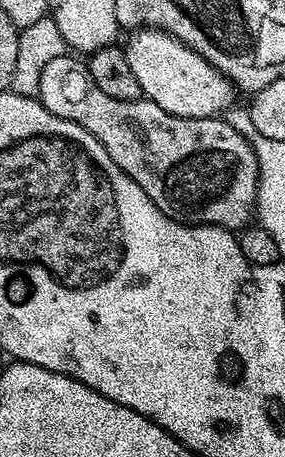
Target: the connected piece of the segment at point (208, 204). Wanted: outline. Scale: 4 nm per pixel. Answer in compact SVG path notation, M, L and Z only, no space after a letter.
M65 55L58 59L50 59L42 71L38 99L50 115L58 115L58 119L66 119L70 123L78 123L78 127L86 127L102 147L106 147L106 155L122 167L142 191L172 221L181 221L183 225L220 225L223 229L240 231L251 222L256 207L256 188L260 182L258 159L248 142L230 123L219 116L179 117L170 115L170 111L162 111L158 103L141 99L123 101L106 95L106 91L98 88L98 83L90 75L87 64L79 56Z

